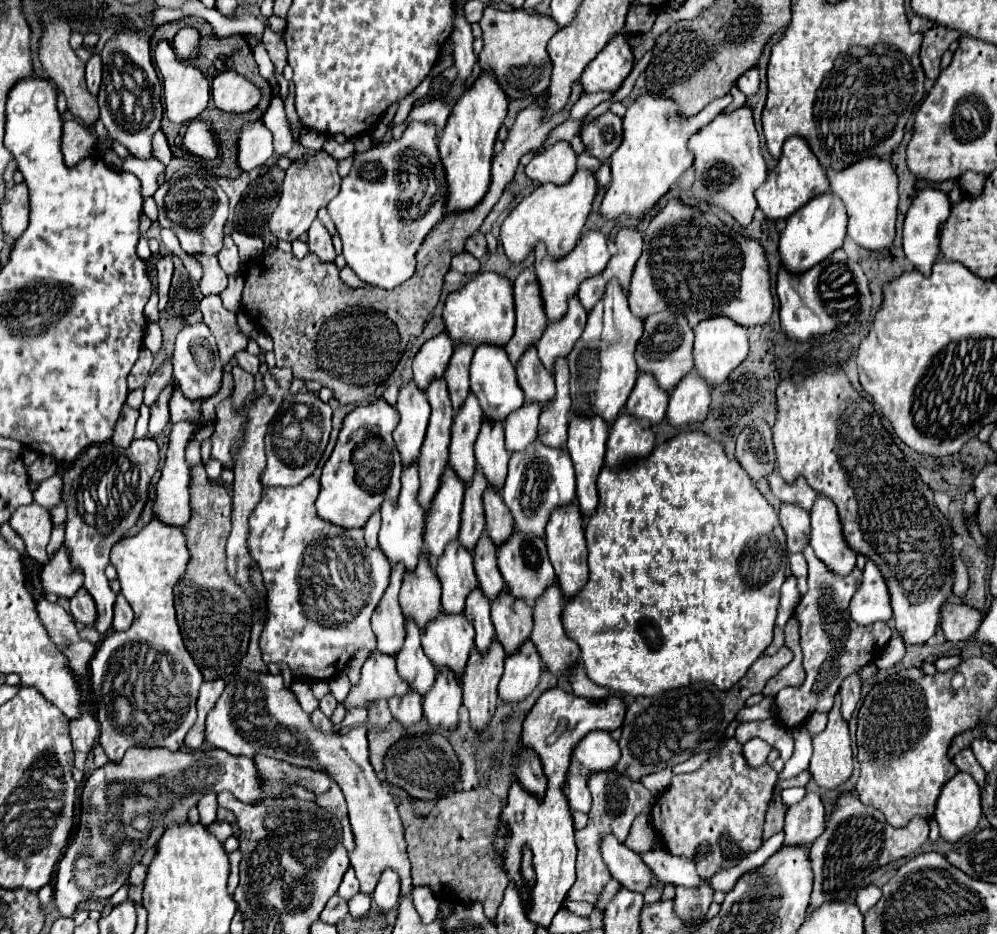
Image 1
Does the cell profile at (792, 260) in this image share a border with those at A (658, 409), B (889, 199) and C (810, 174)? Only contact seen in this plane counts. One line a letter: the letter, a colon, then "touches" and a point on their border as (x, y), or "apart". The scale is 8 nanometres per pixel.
A: apart
B: touches (844, 210)
C: touches (807, 203)

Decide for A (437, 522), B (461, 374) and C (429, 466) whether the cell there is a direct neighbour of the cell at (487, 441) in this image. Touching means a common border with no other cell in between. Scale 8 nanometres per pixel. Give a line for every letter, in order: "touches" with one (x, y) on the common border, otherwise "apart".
A: apart
B: apart
C: apart

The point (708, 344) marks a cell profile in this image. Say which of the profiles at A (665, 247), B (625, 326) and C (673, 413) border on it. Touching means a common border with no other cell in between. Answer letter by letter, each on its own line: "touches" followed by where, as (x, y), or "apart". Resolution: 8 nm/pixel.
A: touches (724, 316)
B: apart
C: touches (702, 378)

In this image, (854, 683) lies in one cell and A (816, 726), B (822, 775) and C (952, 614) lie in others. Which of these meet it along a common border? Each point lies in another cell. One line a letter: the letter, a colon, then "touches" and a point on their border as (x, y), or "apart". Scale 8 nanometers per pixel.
A: apart
B: touches (840, 708)
C: apart

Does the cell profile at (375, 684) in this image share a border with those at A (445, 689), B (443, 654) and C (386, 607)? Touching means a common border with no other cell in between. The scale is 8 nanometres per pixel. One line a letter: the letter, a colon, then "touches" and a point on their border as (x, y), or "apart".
A: apart
B: apart
C: touches (384, 653)

